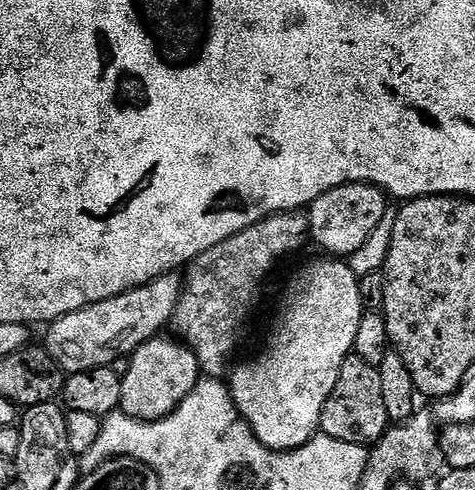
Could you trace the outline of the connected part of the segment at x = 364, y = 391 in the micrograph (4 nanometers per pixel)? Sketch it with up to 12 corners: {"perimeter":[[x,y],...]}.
{"perimeter":[[349,355],[319,432],[372,447],[389,428],[379,368]]}

